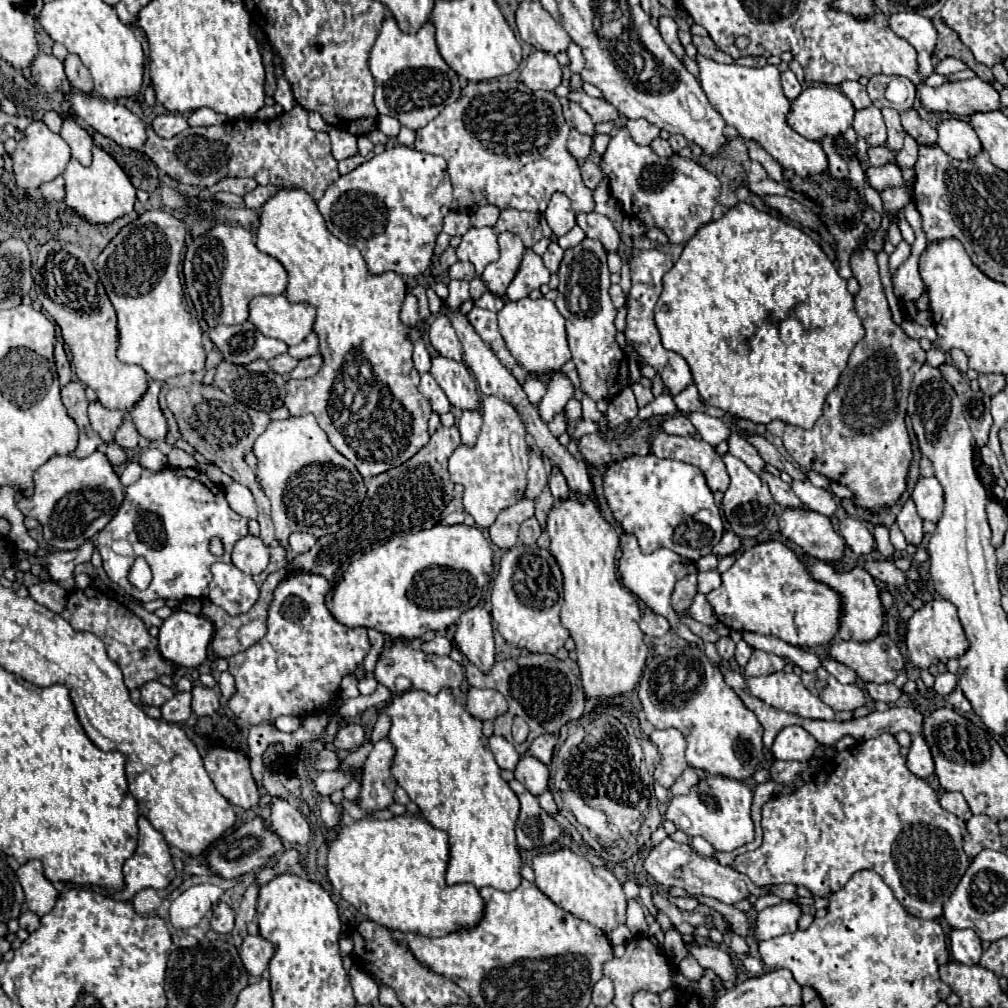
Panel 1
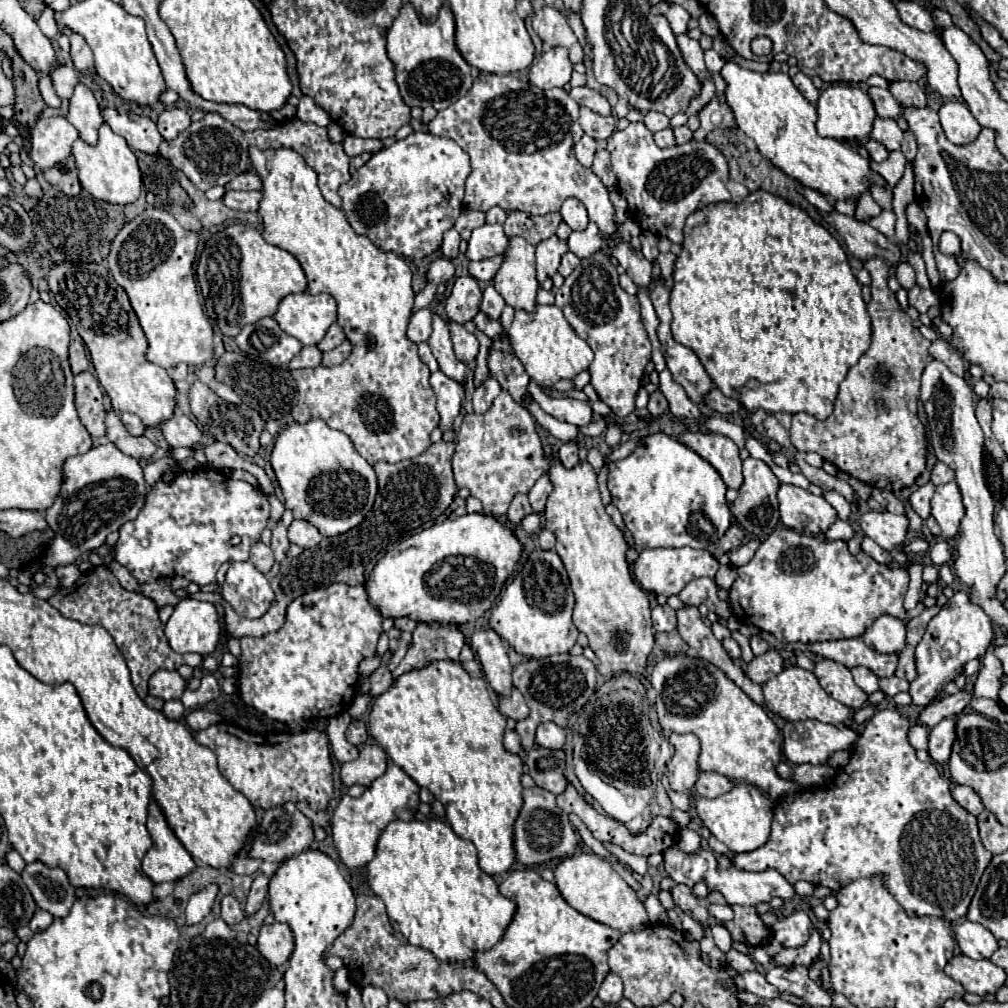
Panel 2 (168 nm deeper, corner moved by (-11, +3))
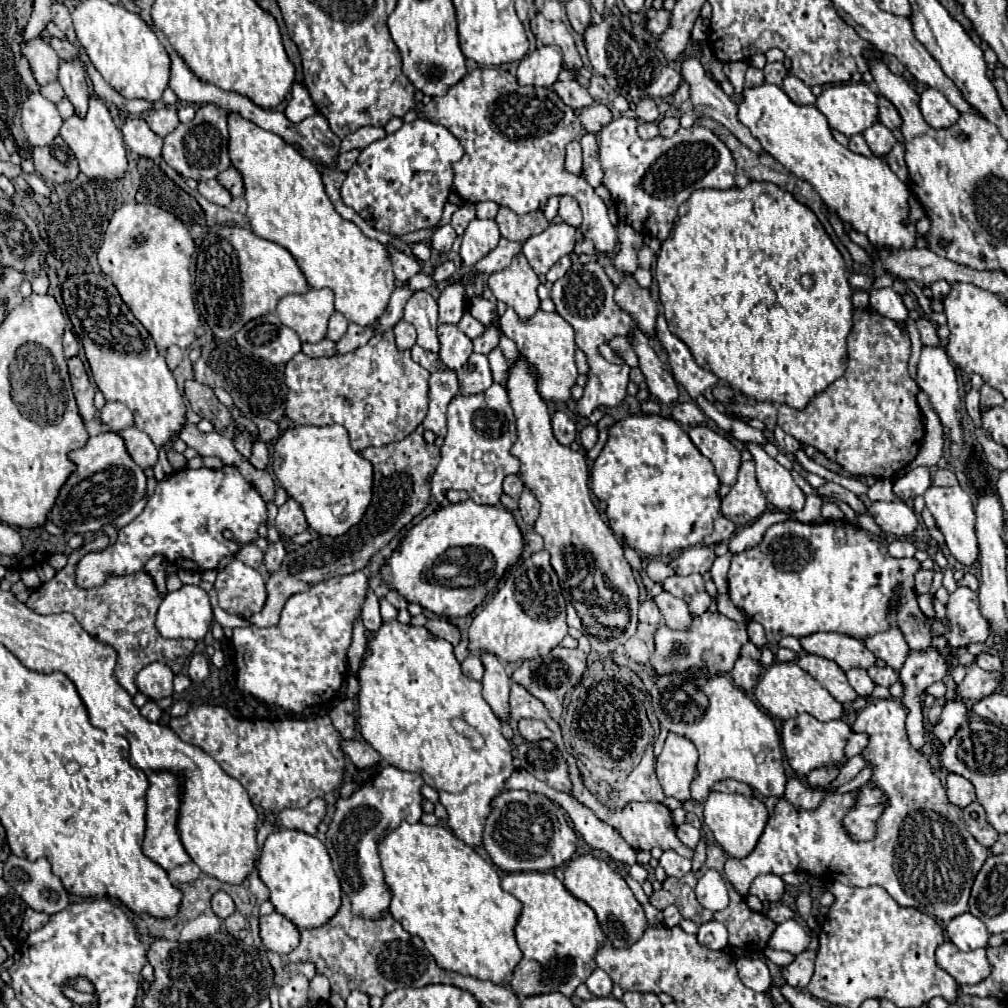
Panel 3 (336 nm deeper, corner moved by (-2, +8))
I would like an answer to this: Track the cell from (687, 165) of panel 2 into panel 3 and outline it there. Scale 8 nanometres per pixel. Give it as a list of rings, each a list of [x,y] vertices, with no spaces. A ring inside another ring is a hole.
[[[620,117],[608,123],[598,137],[600,145],[600,165],[604,169],[602,185],[612,193],[612,199],[618,209],[618,217],[622,223],[630,225],[638,233],[654,235],[658,241],[664,241],[678,215],[678,207],[700,187],[716,185],[716,189],[730,189],[734,185],[734,159],[728,147],[706,127],[694,125],[690,129],[678,129],[674,137],[654,137],[654,139],[640,139],[636,133],[638,121],[634,117]]]

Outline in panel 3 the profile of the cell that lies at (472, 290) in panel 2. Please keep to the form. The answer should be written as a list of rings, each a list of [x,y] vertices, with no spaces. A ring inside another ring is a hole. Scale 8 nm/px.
[[[450,281],[438,297],[440,323],[458,323],[466,313],[466,285],[462,281]]]

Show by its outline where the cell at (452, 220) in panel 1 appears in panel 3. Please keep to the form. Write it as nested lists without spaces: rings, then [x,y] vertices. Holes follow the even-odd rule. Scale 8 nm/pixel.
[[[464,203],[454,215],[452,215],[452,221],[450,221],[450,225],[454,227],[454,231],[458,233],[458,235],[462,235],[464,233],[464,229],[468,227],[468,223],[476,217],[476,211],[474,211],[476,207],[472,205],[472,203]]]

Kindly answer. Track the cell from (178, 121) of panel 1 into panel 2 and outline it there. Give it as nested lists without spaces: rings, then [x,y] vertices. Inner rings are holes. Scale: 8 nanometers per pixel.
[[[169,108],[159,114],[157,128],[165,140],[175,140],[175,136],[183,130],[187,130],[191,124],[189,112],[183,108]]]

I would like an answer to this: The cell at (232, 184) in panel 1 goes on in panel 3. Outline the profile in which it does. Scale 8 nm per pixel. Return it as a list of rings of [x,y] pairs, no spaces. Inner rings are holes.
[[[228,167],[226,171],[222,171],[218,175],[218,181],[232,193],[232,197],[242,197],[244,195],[244,181],[242,181],[242,175],[240,175],[238,169]]]

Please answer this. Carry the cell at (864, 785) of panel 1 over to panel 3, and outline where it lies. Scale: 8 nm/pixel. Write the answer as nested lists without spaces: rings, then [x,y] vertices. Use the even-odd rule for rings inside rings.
[[[874,699],[868,703],[866,709],[862,709],[856,715],[856,721],[852,725],[854,733],[868,735],[868,745],[862,749],[860,755],[866,759],[866,765],[874,769],[870,783],[882,789],[886,797],[884,811],[876,821],[876,837],[870,841],[854,841],[842,823],[844,817],[856,807],[858,791],[850,791],[844,795],[830,793],[822,799],[822,803],[814,811],[800,811],[786,797],[780,797],[774,811],[768,817],[766,829],[758,839],[754,851],[742,859],[728,857],[724,865],[724,873],[728,881],[742,897],[746,897],[748,887],[754,881],[754,875],[760,873],[784,875],[798,871],[798,873],[814,875],[824,881],[840,881],[844,885],[856,885],[856,887],[880,885],[890,893],[890,897],[900,907],[914,907],[944,923],[968,911],[970,887],[982,863],[990,855],[990,851],[970,835],[962,817],[962,809],[948,801],[946,789],[942,787],[940,779],[934,775],[928,757],[910,745],[904,731],[904,721],[906,721],[906,707],[902,703],[894,699]]]

